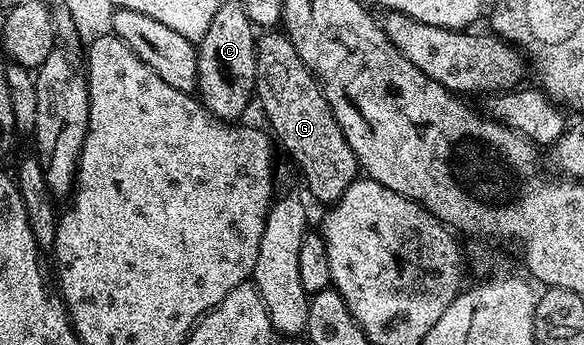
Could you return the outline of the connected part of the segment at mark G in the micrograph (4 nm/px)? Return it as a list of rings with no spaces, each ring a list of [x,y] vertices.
[[[271,29],[258,36],[255,56],[255,93],[257,103],[263,106],[263,111],[267,114],[266,126],[270,134],[277,140],[278,146],[280,143],[291,154],[292,161],[299,166],[299,171],[307,182],[308,193],[317,202],[323,203],[322,205],[336,203],[345,193],[345,189],[349,189],[349,185],[353,185],[353,181],[360,178],[361,168],[353,149],[349,149],[345,141],[345,133],[341,133],[341,125],[337,125],[337,117],[333,117],[333,109],[329,109],[329,101],[325,101],[314,73],[305,65],[305,61],[301,61],[297,49],[293,49],[291,38],[279,29]]]

